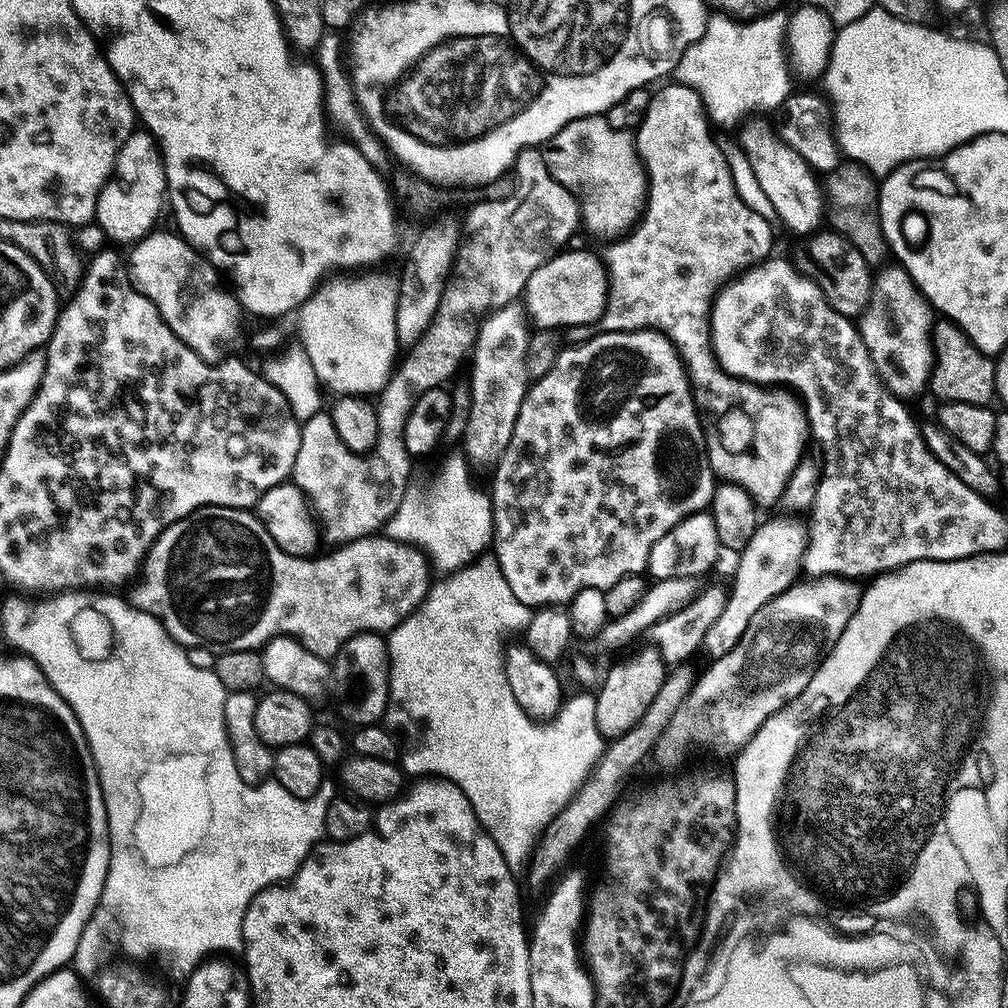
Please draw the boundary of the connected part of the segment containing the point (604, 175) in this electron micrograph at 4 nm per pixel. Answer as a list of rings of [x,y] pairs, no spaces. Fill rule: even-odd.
[[[607,115],[583,116],[558,130],[543,145],[544,161],[550,174],[566,190],[570,190],[580,206],[580,219],[583,227],[588,227],[596,236],[623,237],[629,230],[635,229],[638,221],[646,212],[650,181],[644,166],[642,153],[636,148],[636,137],[624,128],[615,128]]]

